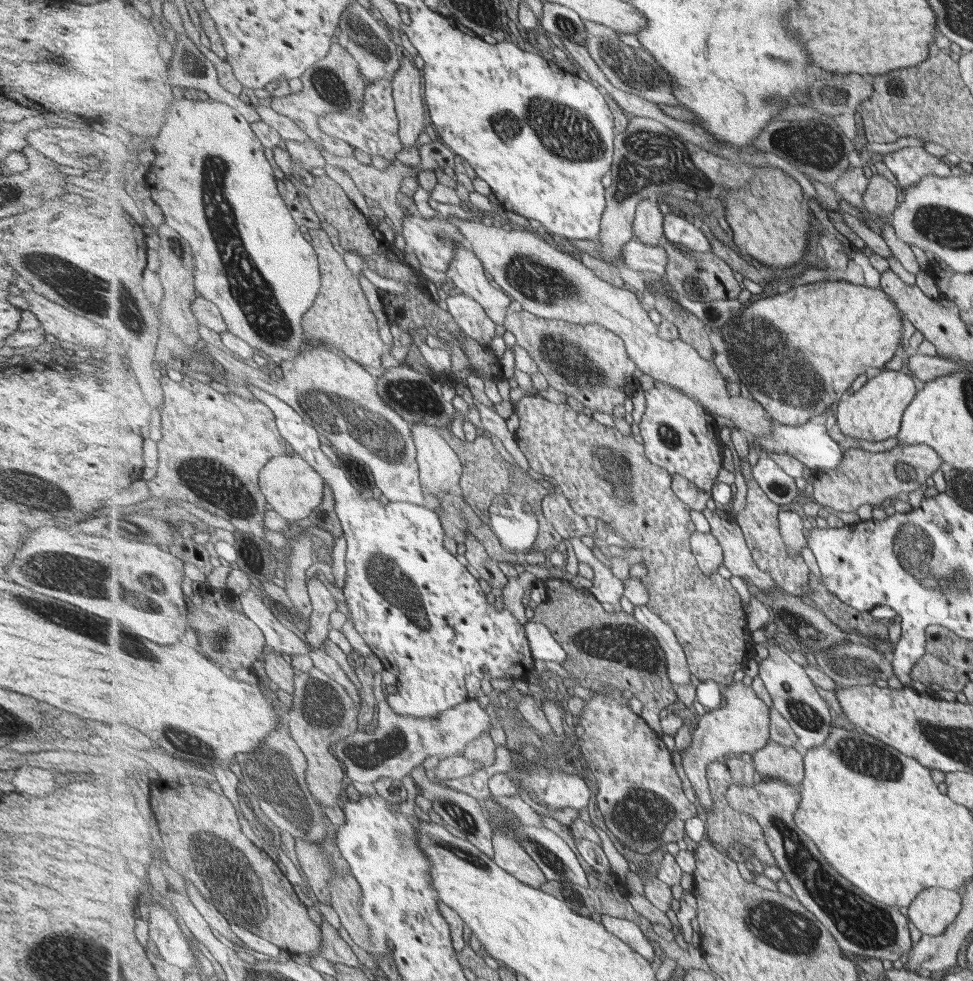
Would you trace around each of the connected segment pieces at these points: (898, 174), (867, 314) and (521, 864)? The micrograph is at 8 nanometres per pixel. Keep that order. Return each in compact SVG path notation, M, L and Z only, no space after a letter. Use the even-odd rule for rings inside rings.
M908 147L887 153L883 156L883 162L894 175L899 186L904 189L919 184L930 174L943 178L951 176L951 167L921 147Z
M823 280L807 285L799 285L786 293L775 294L774 297L765 297L753 302L741 314L732 318L725 327L722 327L720 335L729 346L727 354L731 362L735 362L733 366L739 370L741 380L751 388L754 400L764 404L766 412L775 422L799 426L809 423L814 415L824 415L827 408L833 408L833 404L837 406L842 398L851 391L851 384L861 374L865 375L869 368L885 370L885 364L895 358L895 354L897 355L897 350L901 346L904 317L902 310L896 305L892 296L886 293L882 287L861 286L845 280Z
M494 828L494 850L496 862L512 876L523 881L532 888L541 888L547 878L543 869L525 852L513 832L503 832L501 828Z

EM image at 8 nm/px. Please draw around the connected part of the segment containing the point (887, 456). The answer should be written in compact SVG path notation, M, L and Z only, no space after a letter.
M900 444L885 452L849 448L837 469L819 469L812 484L813 500L837 512L857 512L863 504L881 504L887 498L915 492L941 468L944 458L926 444Z

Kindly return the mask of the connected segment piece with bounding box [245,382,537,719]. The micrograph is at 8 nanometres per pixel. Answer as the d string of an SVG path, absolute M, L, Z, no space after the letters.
M248 382L245 385L255 394L258 402L271 408L290 449L300 454L319 473L325 484L333 489L335 513L342 522L344 537L348 542L346 565L349 578L345 596L353 624L383 666L398 676L398 692L388 695L390 707L398 715L434 719L469 699L465 686L467 674L488 680L507 678L520 681L530 677L537 668L525 626L508 608L499 609L497 603L489 604L487 593L483 592L479 580L445 548L445 530L437 512L423 504L389 501L383 505L379 499L366 498L361 488L357 488L357 480L347 476L345 470L337 468L333 460L327 458L327 454L321 450L319 432L305 424L299 412L277 396Z

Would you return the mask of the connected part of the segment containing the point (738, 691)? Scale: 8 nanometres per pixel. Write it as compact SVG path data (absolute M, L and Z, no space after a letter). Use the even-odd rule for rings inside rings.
M734 681L729 686L722 687L724 702L719 709L710 710L700 719L697 727L692 733L692 743L685 750L685 759L681 760L681 766L688 776L695 796L702 808L712 807L712 795L709 786L709 774L707 768L721 758L730 755L753 754L767 746L770 741L769 730L771 730L770 706L755 694L755 690L746 686L742 681Z

